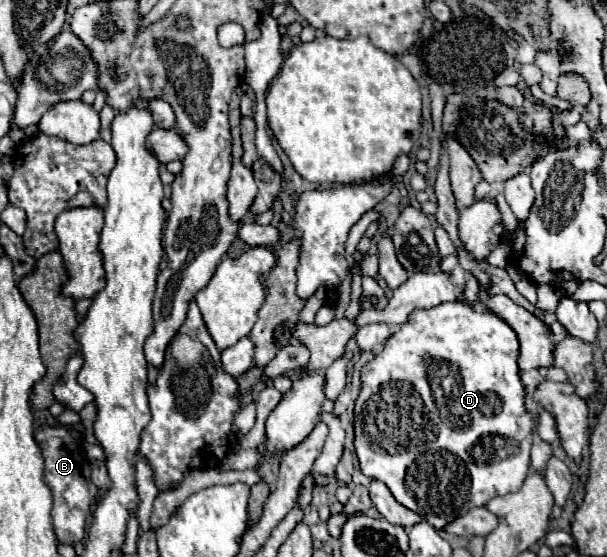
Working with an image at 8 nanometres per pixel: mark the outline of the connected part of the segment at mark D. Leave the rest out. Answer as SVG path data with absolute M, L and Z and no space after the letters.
M456 300L456 302L444 302L428 310L414 310L408 320L386 340L382 352L378 352L364 368L362 368L362 388L354 406L354 448L356 456L360 460L360 470L374 480L384 482L394 498L410 508L412 512L426 518L436 530L442 530L450 520L456 520L458 516L464 516L468 510L488 504L492 498L518 492L522 486L528 470L530 470L530 448L536 434L538 418L526 408L526 388L520 380L520 368L518 368L518 354L520 344L516 332L494 312L490 310L476 310L472 304Z

